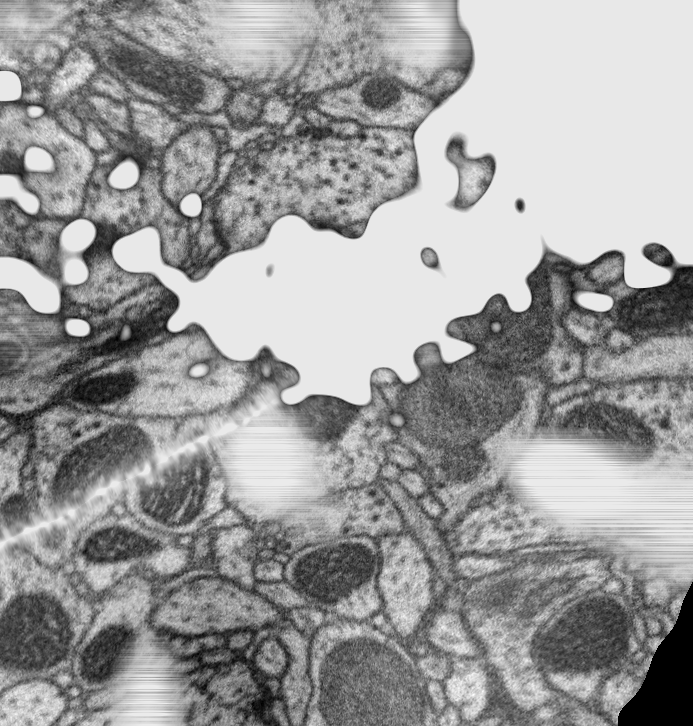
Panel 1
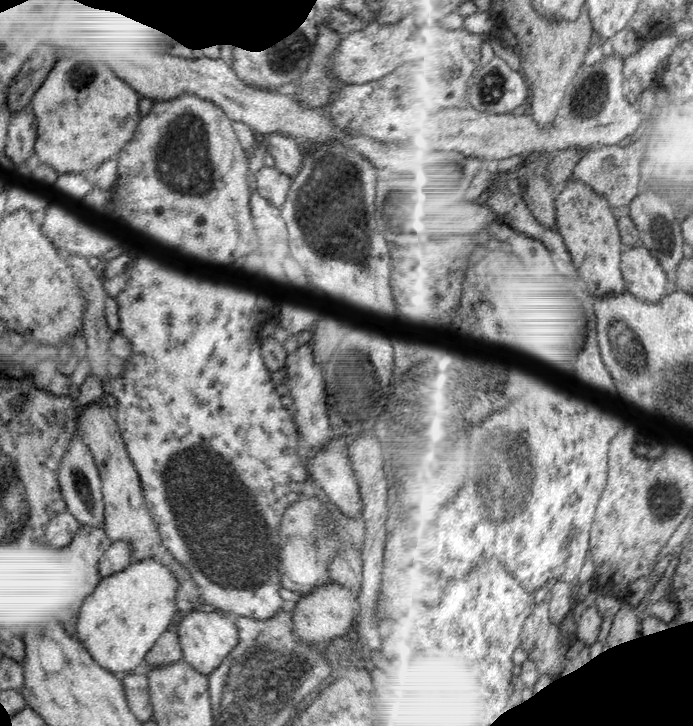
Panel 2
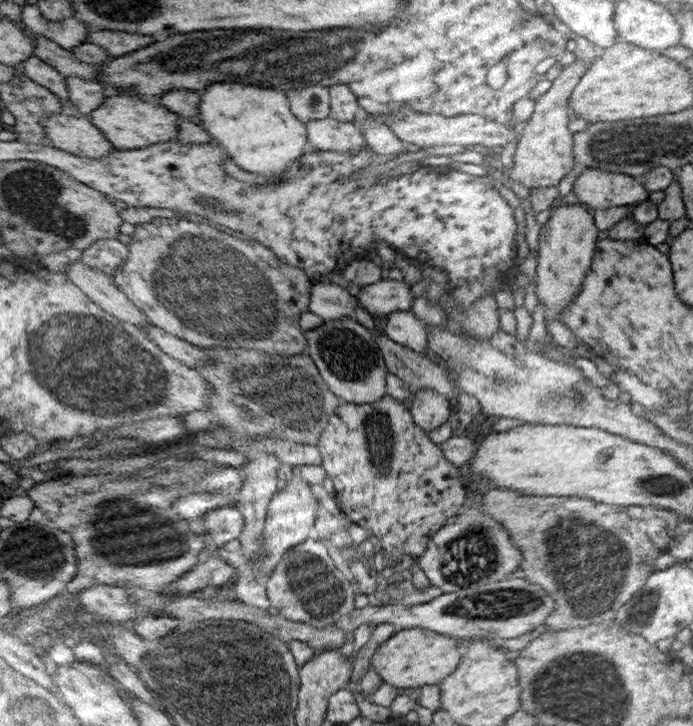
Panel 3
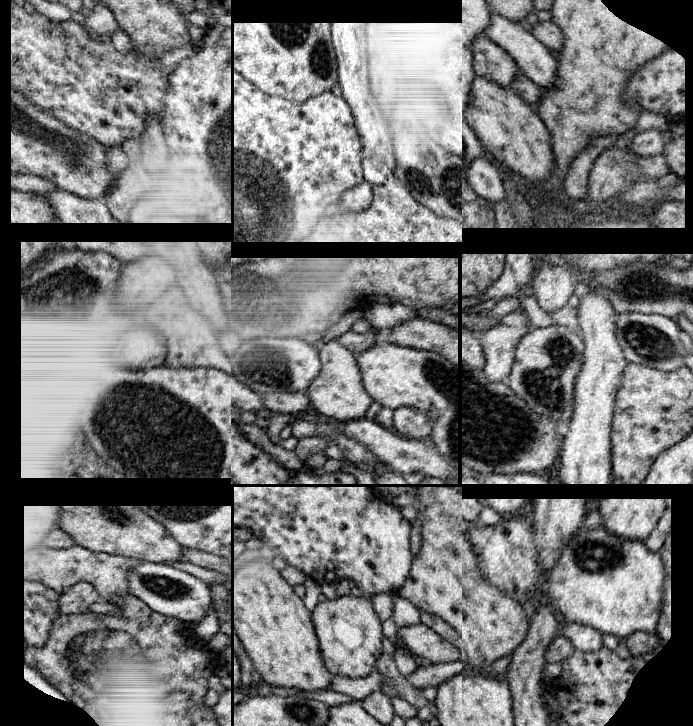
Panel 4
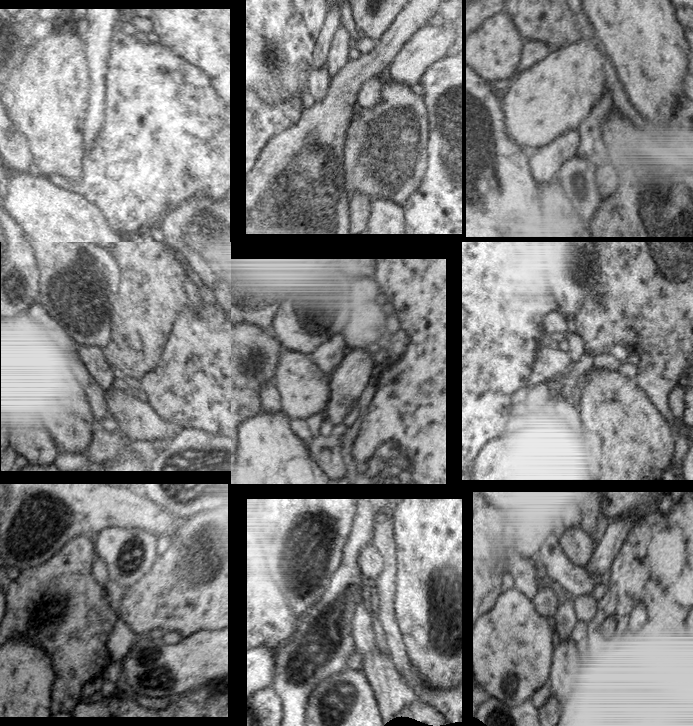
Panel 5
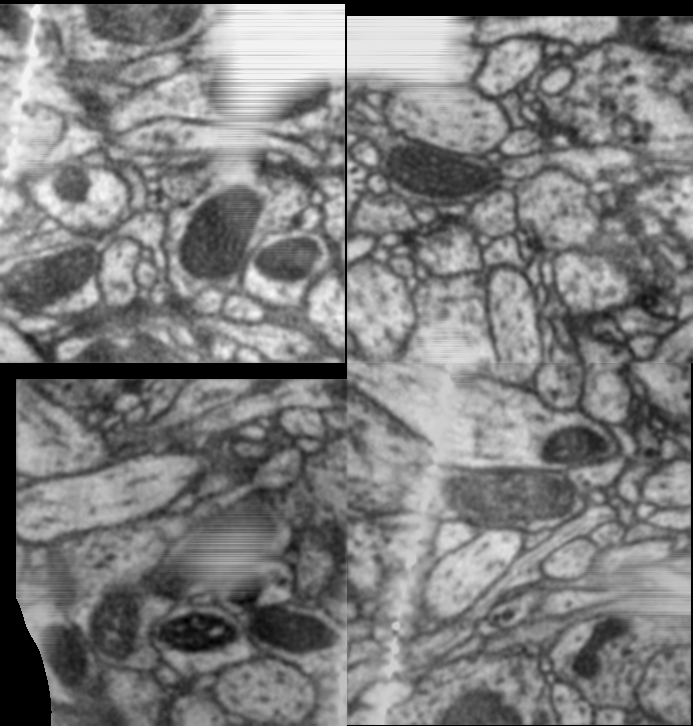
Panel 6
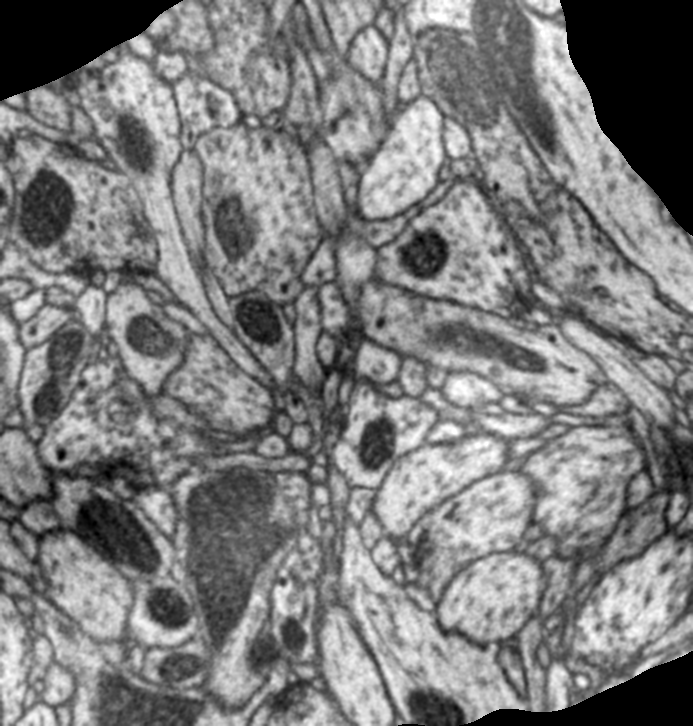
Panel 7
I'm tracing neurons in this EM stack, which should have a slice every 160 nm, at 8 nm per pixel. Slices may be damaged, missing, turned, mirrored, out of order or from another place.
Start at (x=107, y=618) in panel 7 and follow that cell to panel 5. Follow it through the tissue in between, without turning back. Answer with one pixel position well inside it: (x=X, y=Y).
(x=66, y=413)

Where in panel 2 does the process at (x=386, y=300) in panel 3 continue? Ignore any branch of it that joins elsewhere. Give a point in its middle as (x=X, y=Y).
(x=307, y=381)

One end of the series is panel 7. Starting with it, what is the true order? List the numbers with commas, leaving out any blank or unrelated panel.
7, 6, 3, 1, 5, 2, 4

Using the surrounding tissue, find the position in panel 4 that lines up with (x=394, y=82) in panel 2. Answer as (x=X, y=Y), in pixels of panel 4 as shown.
(x=660, y=439)

